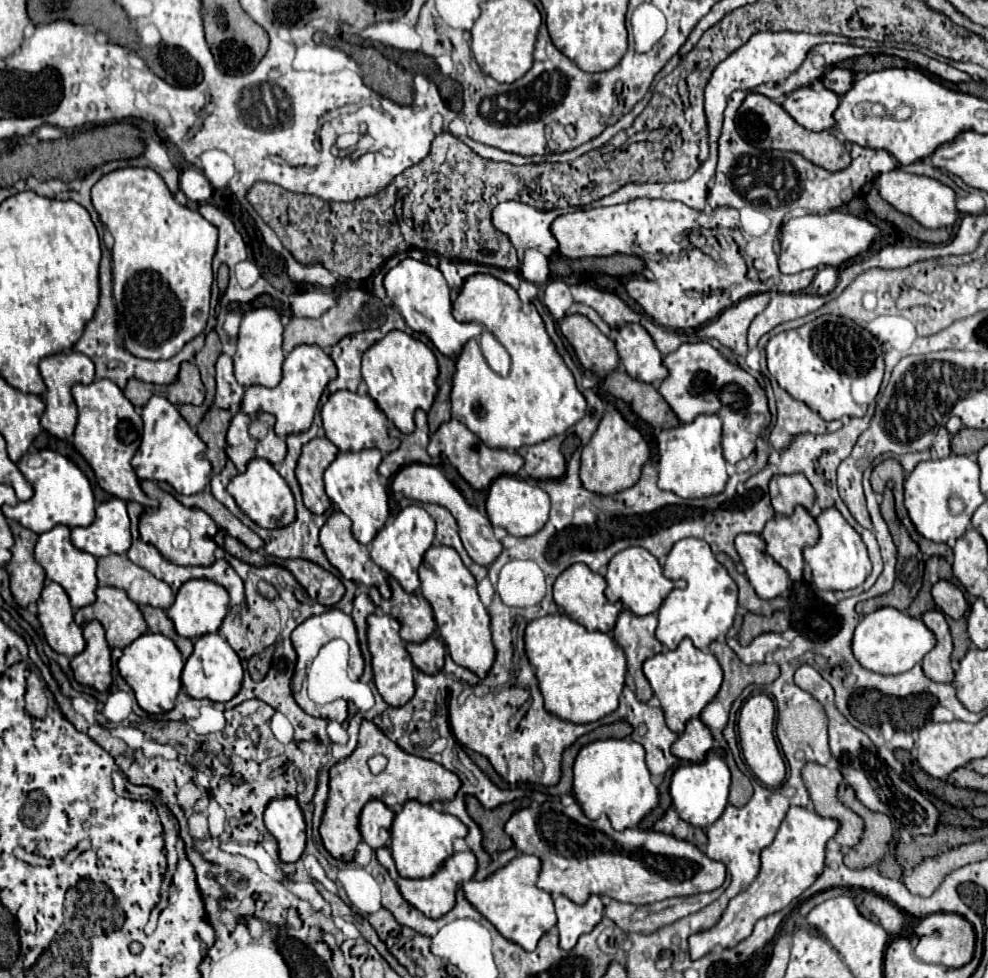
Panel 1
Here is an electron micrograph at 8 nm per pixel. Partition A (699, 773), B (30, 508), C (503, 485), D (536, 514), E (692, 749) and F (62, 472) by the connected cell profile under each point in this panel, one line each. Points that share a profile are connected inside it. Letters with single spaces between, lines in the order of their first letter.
A
B F
C D
E

